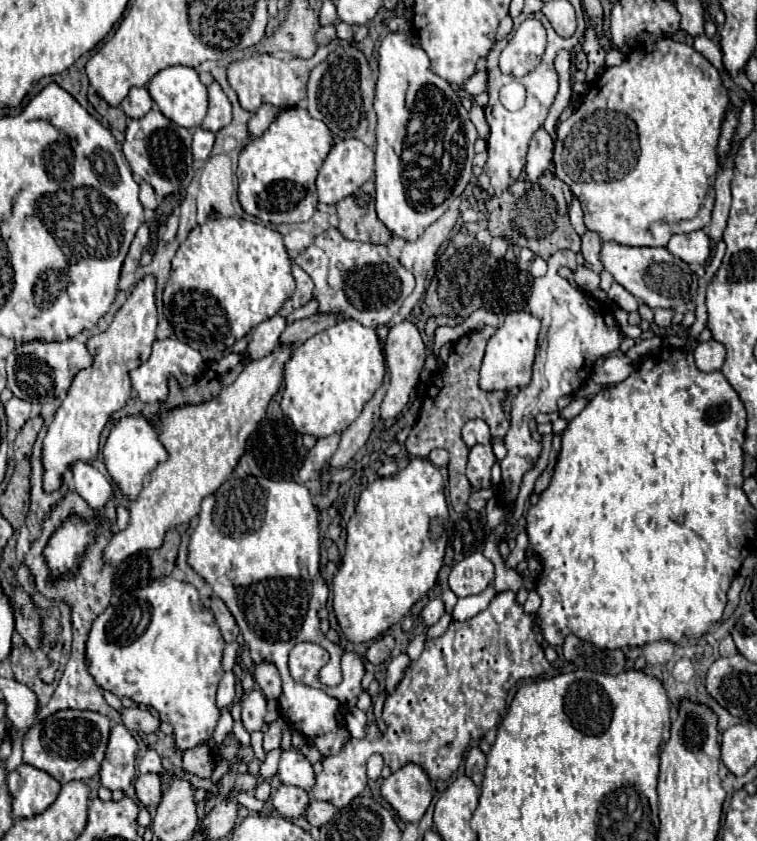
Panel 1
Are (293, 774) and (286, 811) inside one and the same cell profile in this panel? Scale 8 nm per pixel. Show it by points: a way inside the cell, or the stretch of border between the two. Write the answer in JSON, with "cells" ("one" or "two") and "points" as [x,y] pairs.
{"cells":"two","points":[[279,783],[295,785],[295,787],[300,787],[301,789],[304,789],[305,791],[308,791],[311,794]]}

